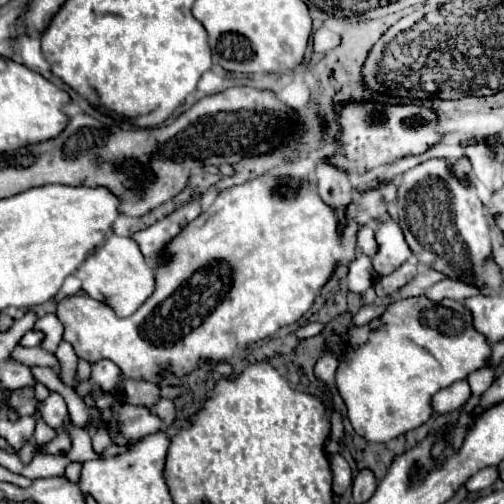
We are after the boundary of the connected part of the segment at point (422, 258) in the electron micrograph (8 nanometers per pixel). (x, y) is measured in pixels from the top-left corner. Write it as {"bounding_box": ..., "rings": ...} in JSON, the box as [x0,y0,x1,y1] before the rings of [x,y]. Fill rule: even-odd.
{"bounding_box":[396,159,502,291],"rings":[[[428,159],[400,177],[396,209],[406,243],[420,263],[452,279],[502,291],[502,271],[488,261],[492,249],[490,227],[472,177],[468,177],[468,181],[458,179],[448,159]]]}

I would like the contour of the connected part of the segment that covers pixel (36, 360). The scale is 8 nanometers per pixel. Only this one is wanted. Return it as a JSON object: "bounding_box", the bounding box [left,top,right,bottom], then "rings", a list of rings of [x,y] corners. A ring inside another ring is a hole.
{"bounding_box":[10,343,58,371],"rings":[[[20,343],[14,347],[12,355],[10,355],[14,361],[26,365],[26,367],[52,367],[54,371],[58,369],[58,363],[56,363],[56,357],[46,353],[42,347],[34,347],[34,349],[28,349],[28,347],[22,347]]]}

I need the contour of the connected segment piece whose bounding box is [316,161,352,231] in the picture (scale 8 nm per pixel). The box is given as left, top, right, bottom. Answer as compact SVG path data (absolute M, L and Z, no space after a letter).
M324 161L316 167L316 191L322 197L326 205L332 205L336 209L338 217L338 229L344 229L344 209L352 203L352 185L344 171L338 171L332 165L326 165Z

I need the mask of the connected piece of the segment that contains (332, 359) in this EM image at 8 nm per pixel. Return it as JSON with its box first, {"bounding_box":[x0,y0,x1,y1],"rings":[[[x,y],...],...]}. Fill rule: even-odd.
{"bounding_box":[314,355,338,391],"rings":[[[324,355],[314,365],[316,379],[320,379],[328,387],[328,391],[334,389],[334,371],[336,371],[336,367],[338,367],[338,357],[336,355]]]}

